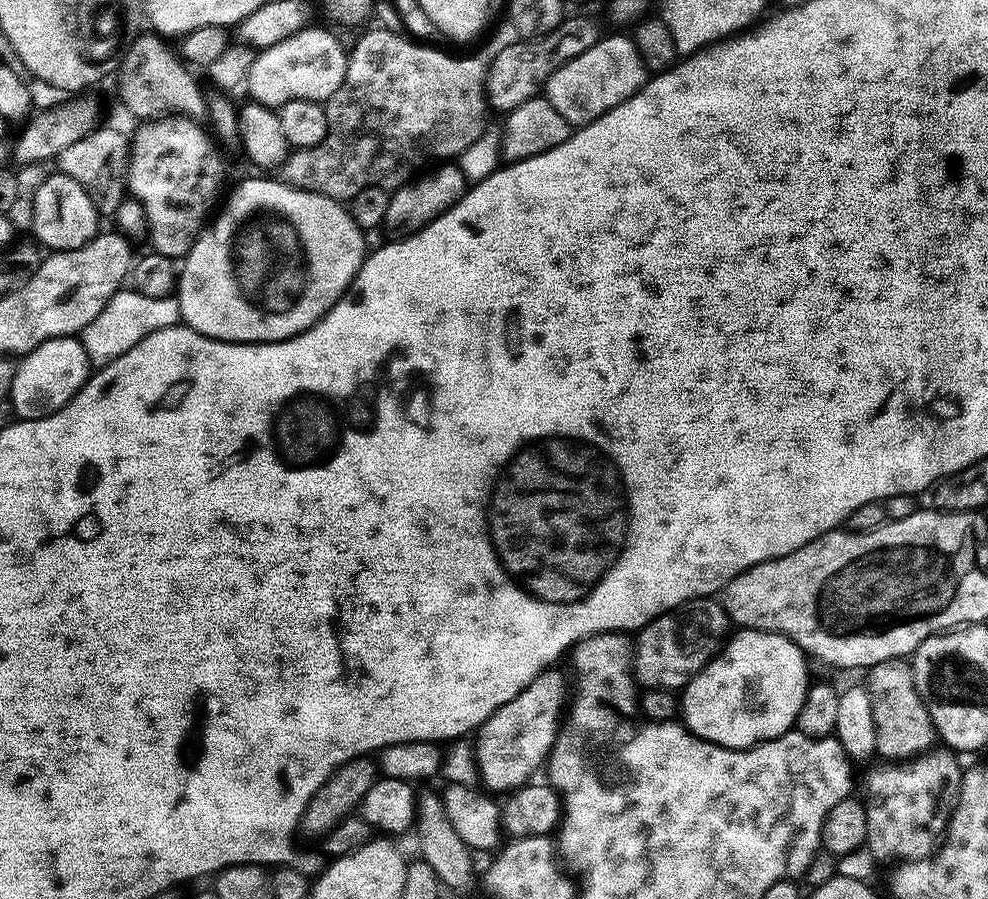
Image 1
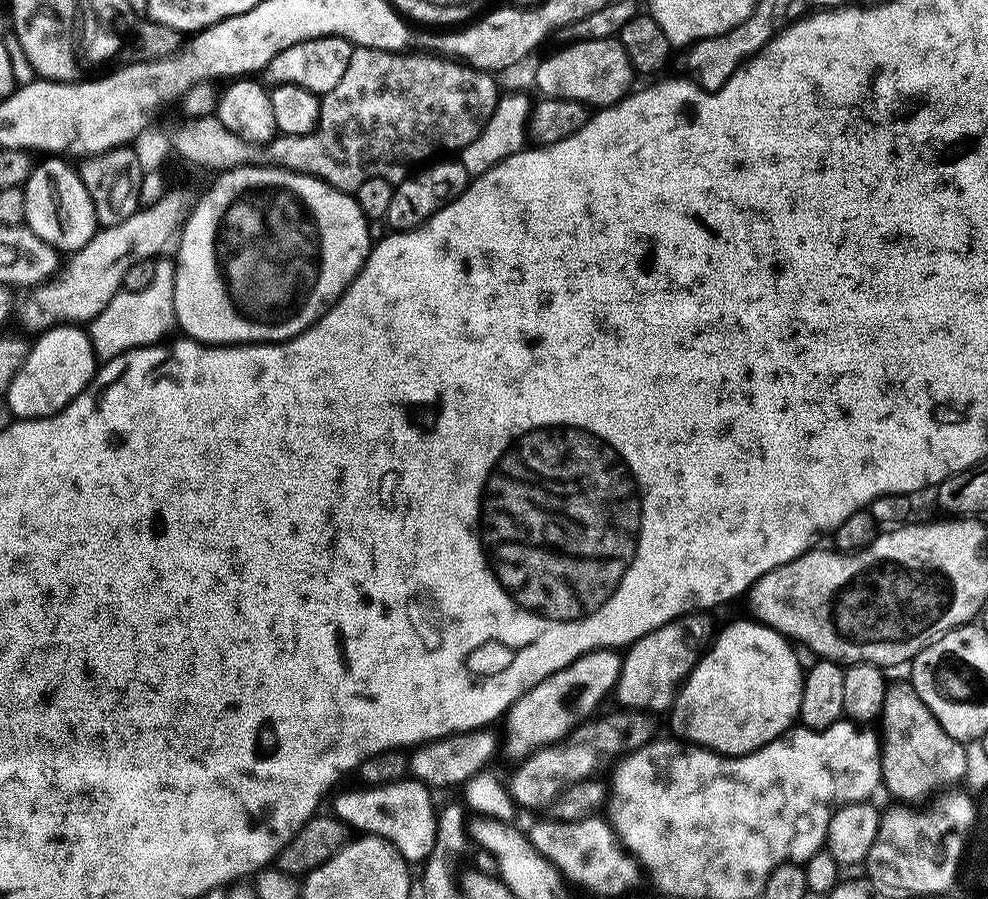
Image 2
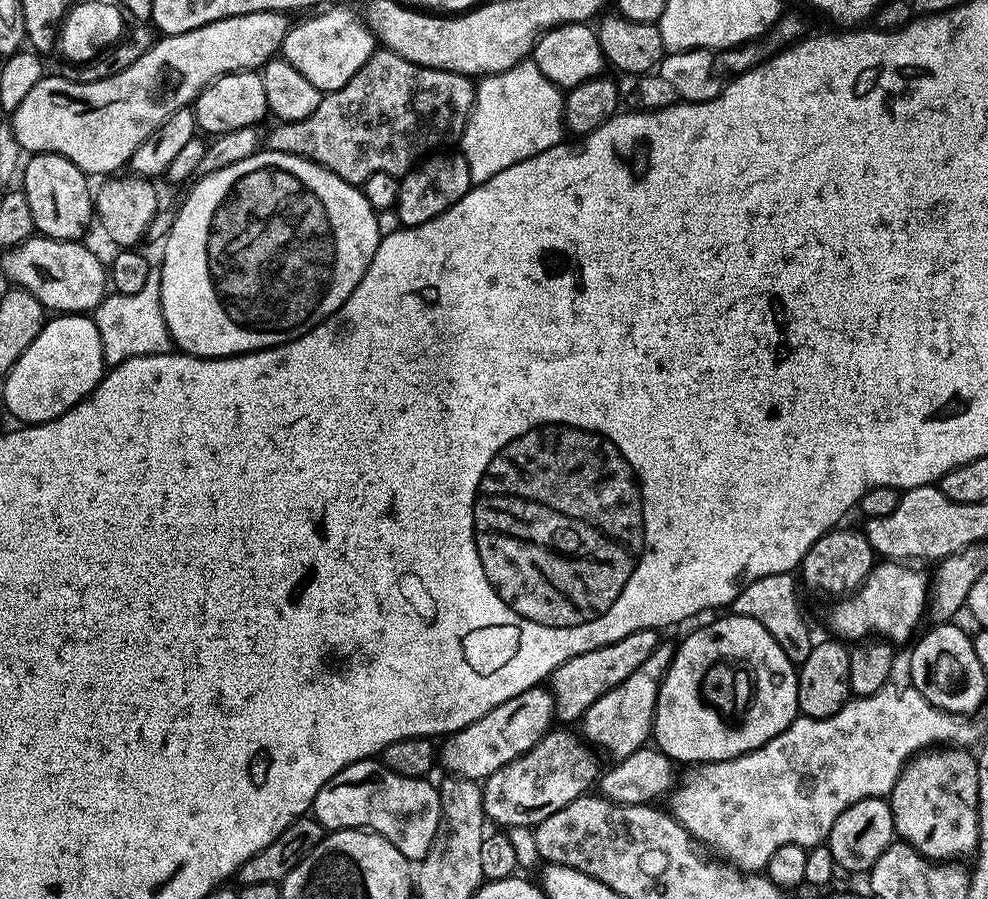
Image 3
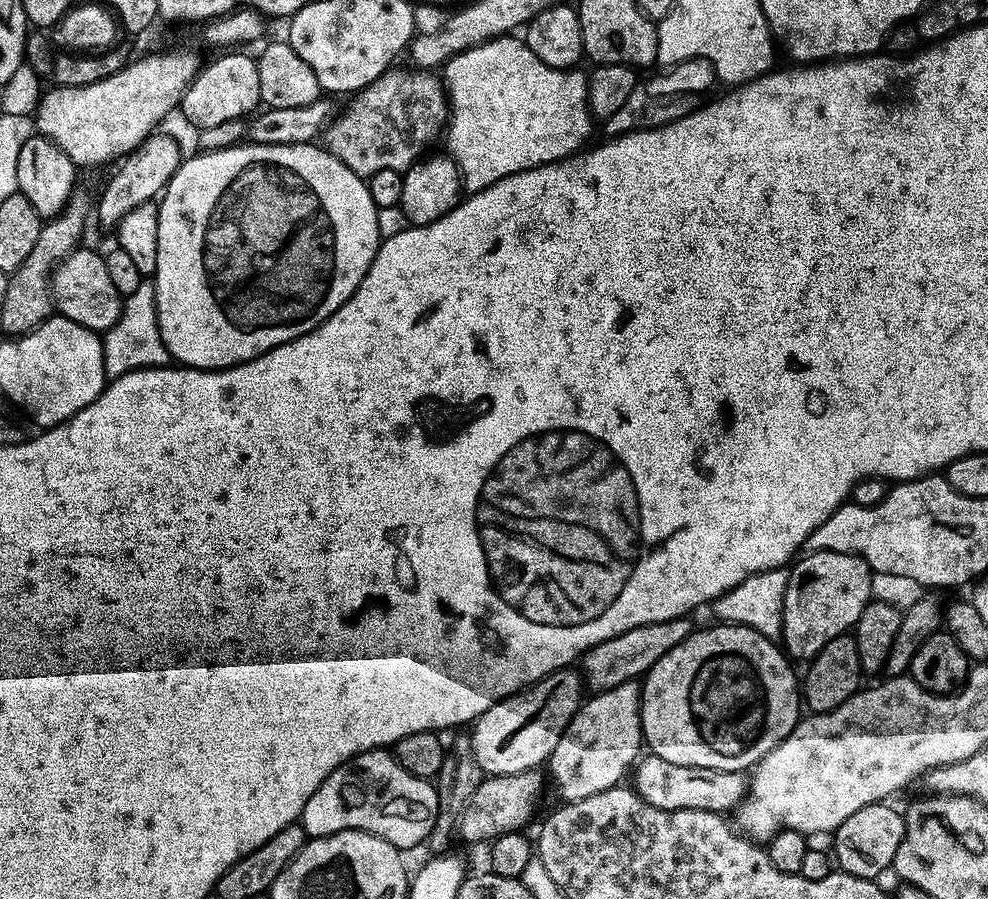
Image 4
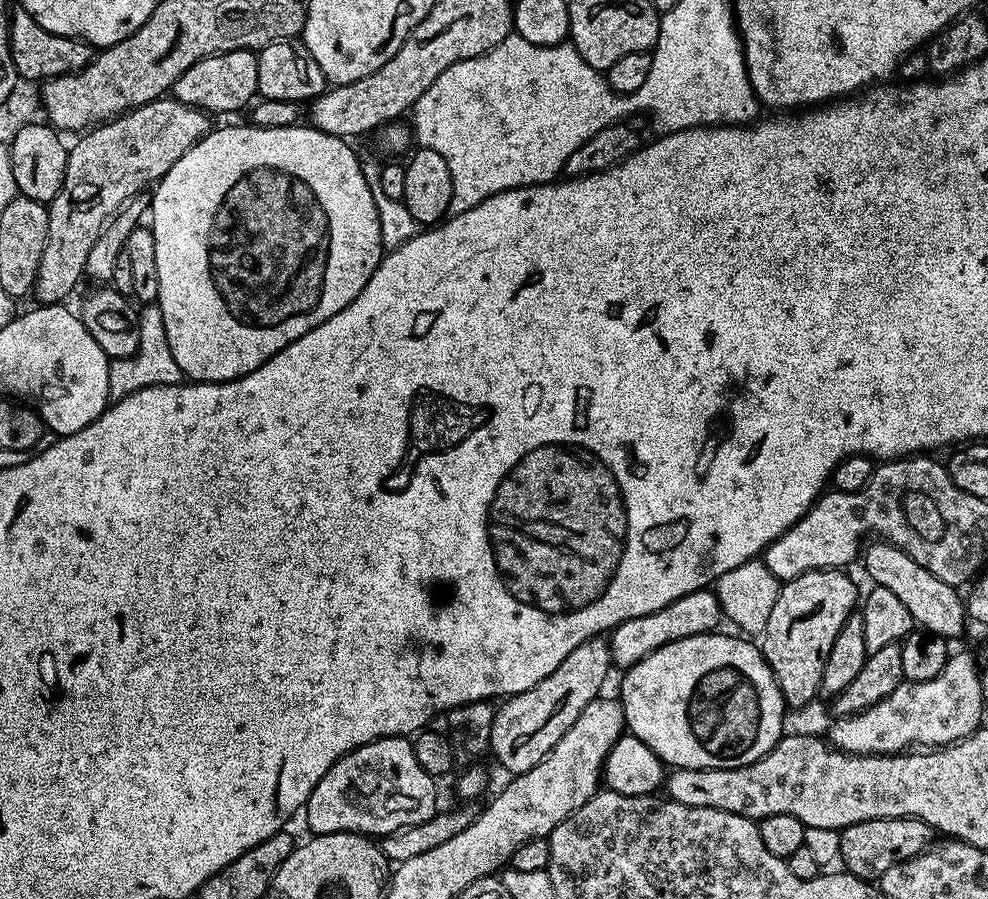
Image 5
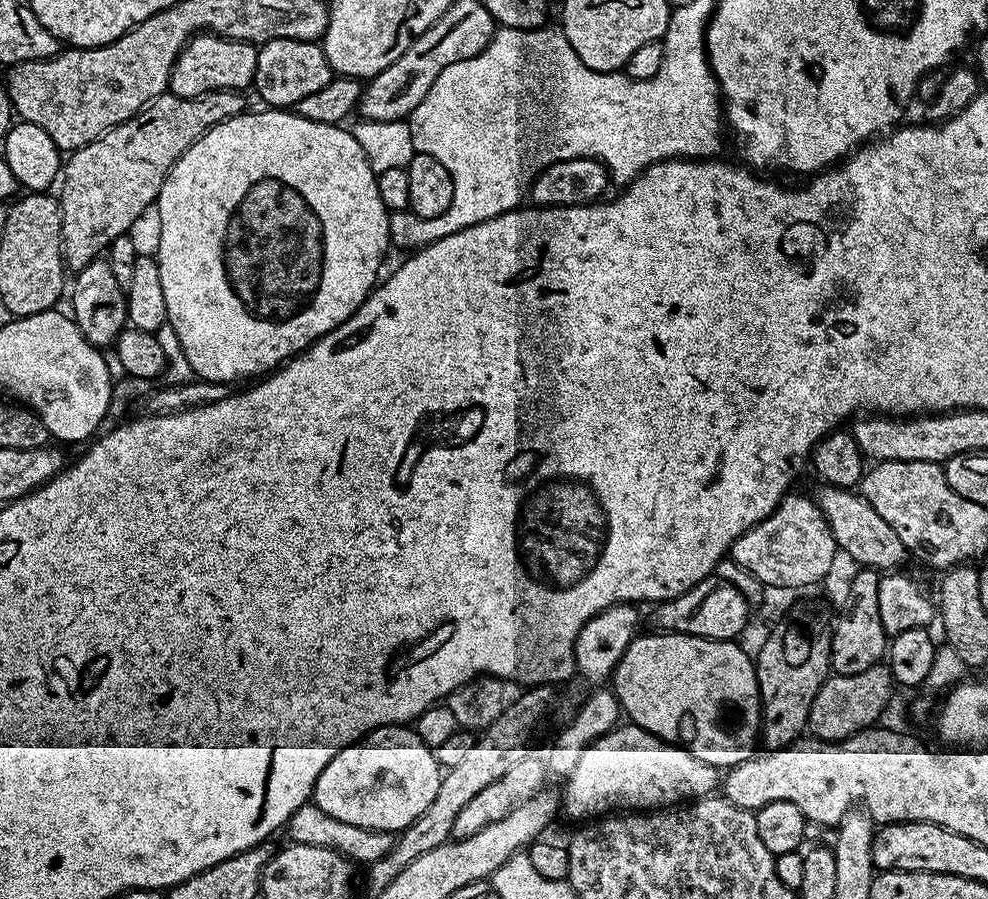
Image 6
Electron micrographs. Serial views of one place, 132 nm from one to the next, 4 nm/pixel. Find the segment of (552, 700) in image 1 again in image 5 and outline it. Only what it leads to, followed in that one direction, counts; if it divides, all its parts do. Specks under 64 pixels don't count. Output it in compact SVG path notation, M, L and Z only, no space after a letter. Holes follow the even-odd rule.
M708 588L694 590L670 602L670 606L662 606L662 610L654 610L654 614L642 614L642 618L630 618L611 629L607 641L613 665L620 670L633 668L635 664L642 662L642 658L654 654L670 642L678 642L682 638L690 638L703 632L717 631L721 627L720 622L722 623L722 613L715 591Z

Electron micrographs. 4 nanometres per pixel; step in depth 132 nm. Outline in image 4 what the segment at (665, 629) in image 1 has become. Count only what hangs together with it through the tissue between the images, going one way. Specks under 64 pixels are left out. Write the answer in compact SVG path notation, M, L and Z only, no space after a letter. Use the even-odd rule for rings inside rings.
M631 680L614 686L614 690L589 695L581 703L562 738L558 738L558 746L546 762L546 772L561 801L581 800L617 787L641 752L640 684Z

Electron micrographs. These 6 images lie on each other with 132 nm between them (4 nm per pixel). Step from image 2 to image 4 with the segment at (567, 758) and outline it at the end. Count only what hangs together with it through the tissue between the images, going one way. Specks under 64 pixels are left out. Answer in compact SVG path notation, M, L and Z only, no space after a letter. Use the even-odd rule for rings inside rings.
M531 768L518 774L502 774L501 776L485 775L482 786L474 790L474 798L460 812L456 822L455 835L460 836L468 844L476 844L479 840L491 842L507 832L519 832L527 829L532 820L532 811L546 788L546 776L540 768Z

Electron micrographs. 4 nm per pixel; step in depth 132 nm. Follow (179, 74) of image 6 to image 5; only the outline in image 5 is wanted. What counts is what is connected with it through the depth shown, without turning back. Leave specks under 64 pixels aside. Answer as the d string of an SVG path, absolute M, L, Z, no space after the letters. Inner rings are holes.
M252 50L242 52L224 52L221 56L202 58L202 62L194 62L176 85L170 89L171 95L178 102L191 108L199 108L201 112L236 112L239 108L247 109L257 95L258 62L257 53Z

